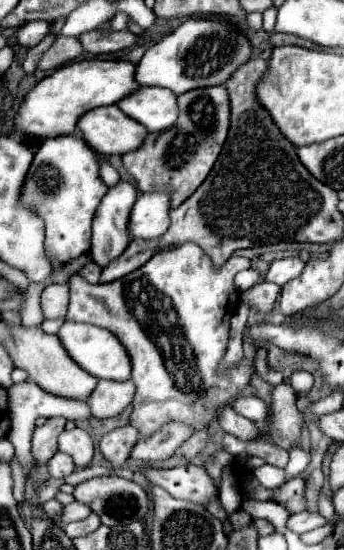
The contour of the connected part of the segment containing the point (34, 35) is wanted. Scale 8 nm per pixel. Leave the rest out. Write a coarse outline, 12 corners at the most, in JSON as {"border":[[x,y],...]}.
{"border":[[28,22],[16,42],[32,48],[48,34],[50,22]]}

